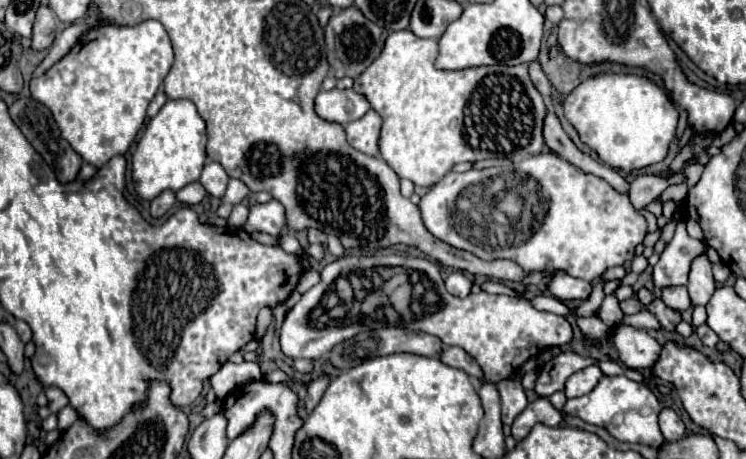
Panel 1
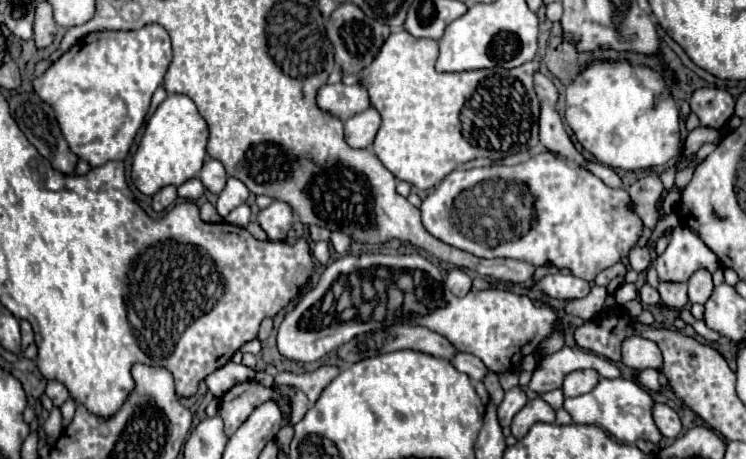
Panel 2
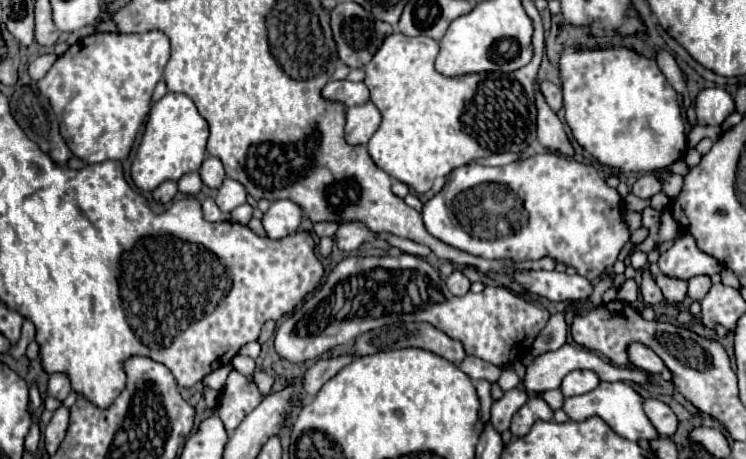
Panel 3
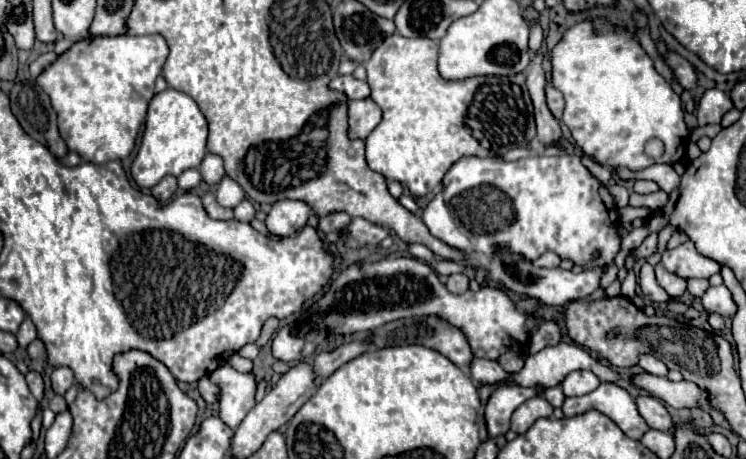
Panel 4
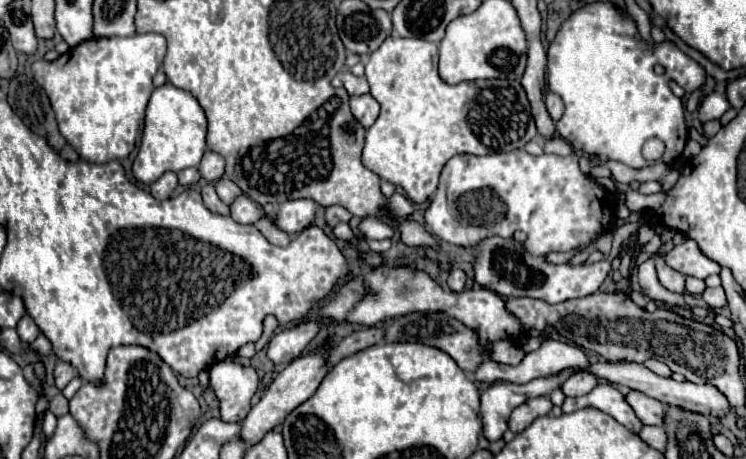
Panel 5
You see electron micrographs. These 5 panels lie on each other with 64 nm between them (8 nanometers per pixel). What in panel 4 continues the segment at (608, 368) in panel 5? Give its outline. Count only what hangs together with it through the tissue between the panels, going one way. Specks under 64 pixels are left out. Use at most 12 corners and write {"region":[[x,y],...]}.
{"region":[[652,374],[632,376],[672,408],[694,408],[708,402],[692,382],[670,382]]}

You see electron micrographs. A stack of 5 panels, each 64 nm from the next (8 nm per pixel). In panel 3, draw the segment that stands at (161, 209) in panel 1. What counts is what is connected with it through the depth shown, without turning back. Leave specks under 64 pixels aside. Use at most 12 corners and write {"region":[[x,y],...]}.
{"region":[[176,182],[160,184],[152,196],[158,204],[168,204],[176,196]]}

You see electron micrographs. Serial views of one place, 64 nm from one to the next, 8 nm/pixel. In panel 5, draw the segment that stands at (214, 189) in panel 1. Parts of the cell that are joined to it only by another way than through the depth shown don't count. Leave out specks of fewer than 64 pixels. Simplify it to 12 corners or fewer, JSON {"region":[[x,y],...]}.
{"region":[[206,150],[198,170],[206,182],[224,176],[224,158]]}

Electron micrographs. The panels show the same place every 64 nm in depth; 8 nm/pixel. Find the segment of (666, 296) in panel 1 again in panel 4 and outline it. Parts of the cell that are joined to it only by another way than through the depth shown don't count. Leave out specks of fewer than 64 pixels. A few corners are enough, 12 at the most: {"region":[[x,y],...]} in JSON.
{"region":[[656,266],[656,280],[672,298],[686,292],[686,280]]}

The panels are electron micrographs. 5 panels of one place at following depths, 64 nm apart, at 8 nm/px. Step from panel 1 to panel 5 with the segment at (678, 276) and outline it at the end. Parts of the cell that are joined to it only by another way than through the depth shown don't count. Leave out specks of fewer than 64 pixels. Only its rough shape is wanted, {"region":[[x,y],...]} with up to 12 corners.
{"region":[[694,240],[674,246],[666,264],[684,276],[708,278],[720,266]]}

